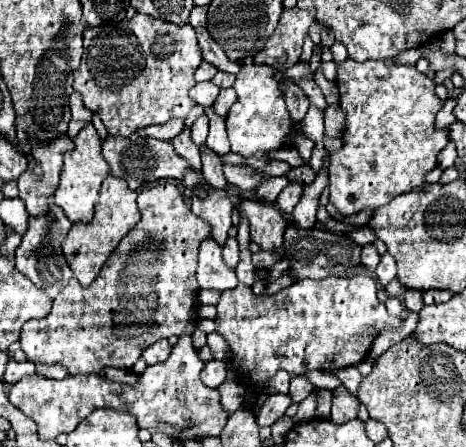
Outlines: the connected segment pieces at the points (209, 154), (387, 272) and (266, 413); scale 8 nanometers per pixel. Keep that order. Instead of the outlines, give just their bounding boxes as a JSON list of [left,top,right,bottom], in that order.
[[202,150,228,190],[376,254,396,286],[256,394,292,428]]

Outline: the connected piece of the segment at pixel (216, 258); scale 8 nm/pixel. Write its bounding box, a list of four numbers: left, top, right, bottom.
[198,238,238,290]

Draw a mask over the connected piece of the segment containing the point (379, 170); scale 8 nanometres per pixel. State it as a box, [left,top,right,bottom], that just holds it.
[328,60,450,218]

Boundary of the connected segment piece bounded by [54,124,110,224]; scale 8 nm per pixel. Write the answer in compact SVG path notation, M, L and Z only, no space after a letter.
M92 124L78 132L78 136L74 138L74 144L76 144L76 148L70 154L66 154L66 158L64 158L62 178L60 178L60 186L54 194L54 204L60 206L64 210L64 214L68 216L68 220L76 224L76 222L90 222L92 220L94 204L96 204L98 194L100 194L100 184L110 174L110 166L100 154L102 142L100 142L98 132Z

